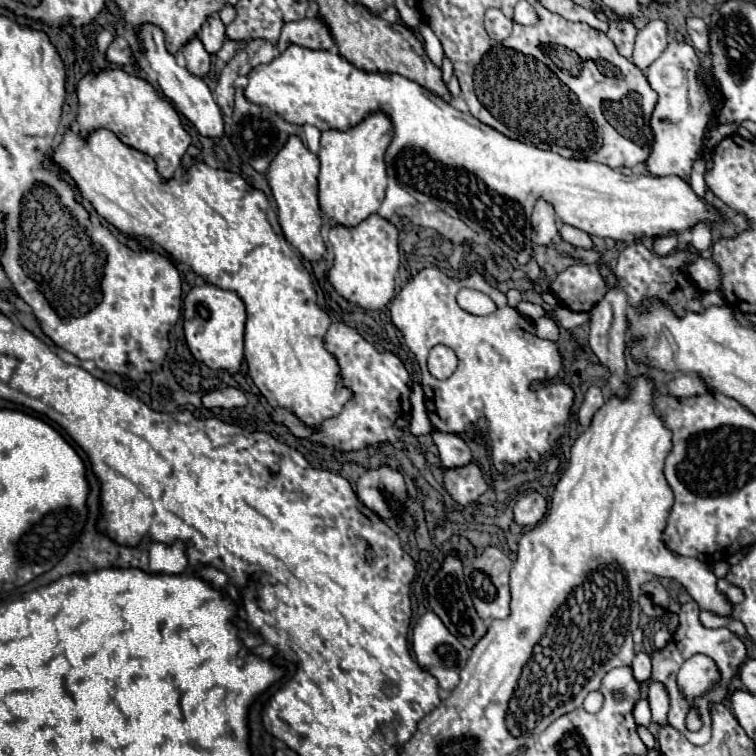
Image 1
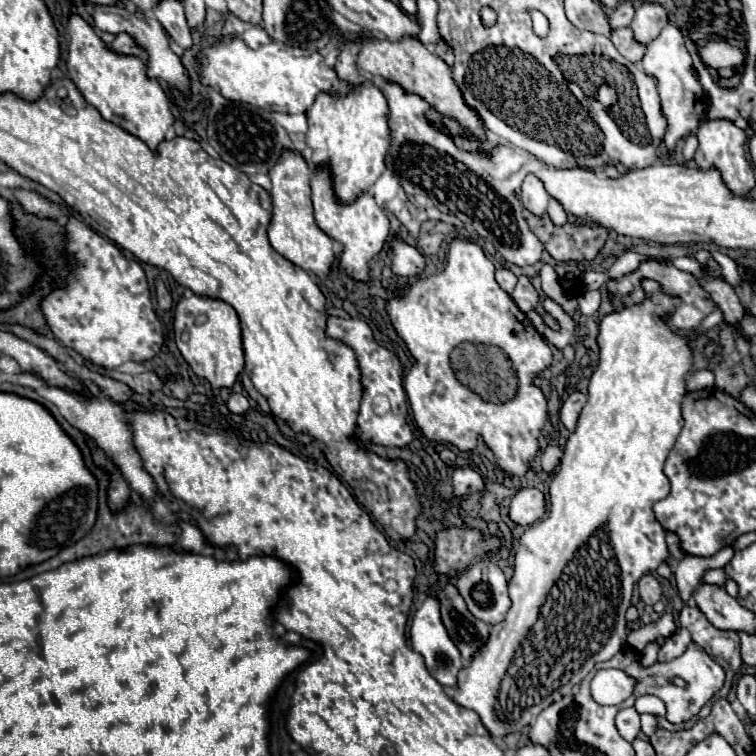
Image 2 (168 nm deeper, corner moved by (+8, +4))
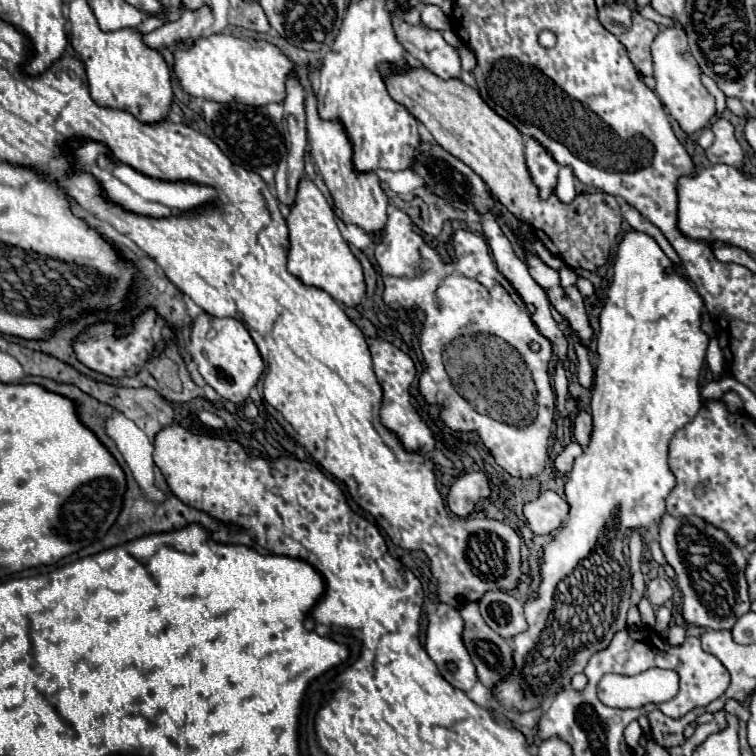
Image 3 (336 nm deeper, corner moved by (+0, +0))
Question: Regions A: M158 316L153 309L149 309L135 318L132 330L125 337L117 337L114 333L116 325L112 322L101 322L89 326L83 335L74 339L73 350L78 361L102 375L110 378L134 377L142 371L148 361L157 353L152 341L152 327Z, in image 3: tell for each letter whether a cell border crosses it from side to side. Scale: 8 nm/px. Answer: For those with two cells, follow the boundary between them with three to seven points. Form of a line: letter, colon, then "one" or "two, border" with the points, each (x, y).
A: one

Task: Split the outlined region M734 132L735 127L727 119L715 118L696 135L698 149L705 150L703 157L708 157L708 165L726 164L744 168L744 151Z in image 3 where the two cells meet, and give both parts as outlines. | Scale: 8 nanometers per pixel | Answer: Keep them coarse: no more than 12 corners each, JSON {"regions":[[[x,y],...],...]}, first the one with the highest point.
{"regions":[[[727,119],[710,123],[715,138],[708,165],[744,168],[744,151]],[[711,126],[696,135],[698,149],[708,149],[714,142]]]}

